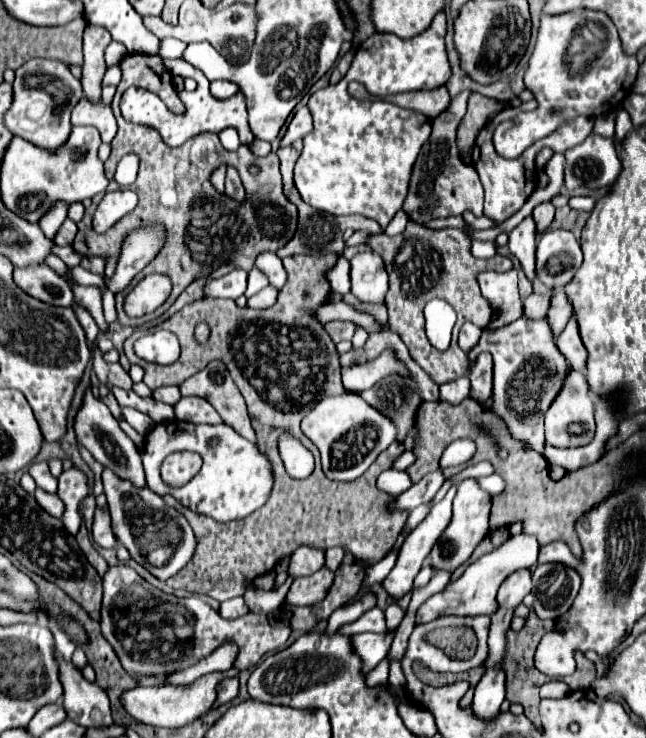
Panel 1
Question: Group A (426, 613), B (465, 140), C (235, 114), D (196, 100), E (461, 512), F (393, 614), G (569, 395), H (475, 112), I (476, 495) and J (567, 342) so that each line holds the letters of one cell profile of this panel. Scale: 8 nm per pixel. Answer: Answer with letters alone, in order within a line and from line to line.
A
B H
C D
E I
F
G
J

